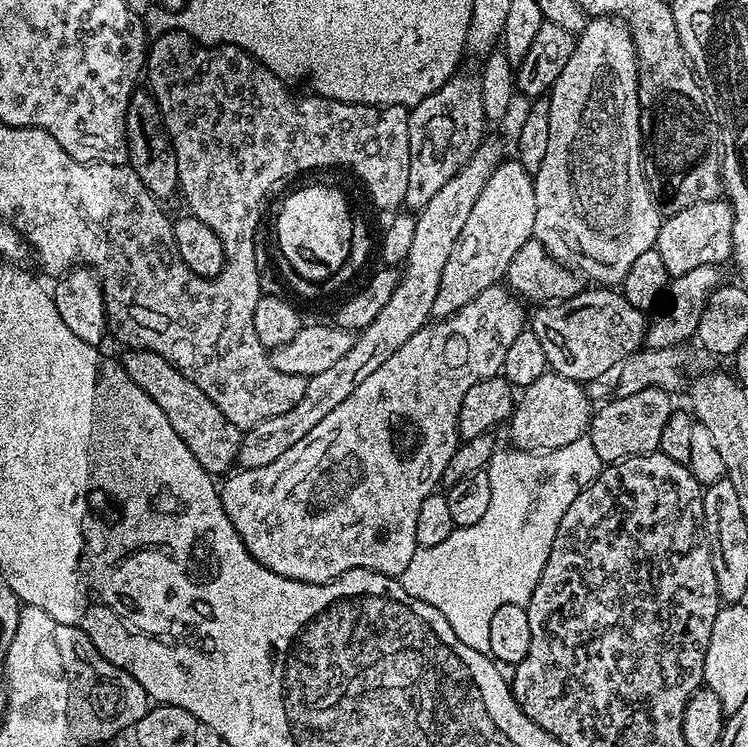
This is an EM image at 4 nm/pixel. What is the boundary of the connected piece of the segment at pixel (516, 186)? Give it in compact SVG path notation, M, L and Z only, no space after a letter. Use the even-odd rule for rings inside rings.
M505 159L498 164L484 184L466 226L450 250L446 268L442 270L442 282L438 282L438 296L434 298L432 316L443 318L453 316L466 306L482 290L492 284L499 284L507 277L514 254L522 250L527 240L533 239L536 231L536 185L533 173L520 165L519 159Z

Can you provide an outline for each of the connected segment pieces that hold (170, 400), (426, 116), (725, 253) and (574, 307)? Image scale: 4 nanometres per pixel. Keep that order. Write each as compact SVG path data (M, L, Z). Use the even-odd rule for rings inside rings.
M146 348L125 352L128 353L122 356L122 363L126 374L130 374L130 378L134 378L134 382L138 382L138 386L142 386L142 390L146 390L154 402L158 402L162 414L166 414L170 426L174 426L178 438L186 442L190 454L198 458L207 472L227 473L236 464L241 429L235 428L222 414L222 410L218 410L218 406L214 406L214 402L210 402L210 398L206 398L206 394L202 394L202 390L198 390L198 386L194 386L194 382L190 382L190 378L186 378L186 374L179 372L166 358Z
M461 74L453 75L434 94L422 98L422 102L411 105L408 113L408 133L410 134L410 182L406 182L406 194L403 207L408 210L419 210L458 174L458 170L478 150L481 140L485 139L486 121L482 110L482 94L475 79L467 80Z
M717 198L706 202L696 202L685 208L677 208L672 216L663 221L658 230L656 252L662 254L669 277L690 274L698 266L720 266L724 259L732 256L732 206L727 199Z
M587 288L568 300L545 303L530 316L530 331L541 343L549 369L562 378L581 382L598 378L614 362L641 351L646 340L646 316L641 309L630 306L619 291Z

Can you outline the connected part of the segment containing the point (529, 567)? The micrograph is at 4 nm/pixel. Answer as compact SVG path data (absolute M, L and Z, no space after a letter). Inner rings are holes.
M586 438L570 442L570 446L537 451L529 455L532 456L529 460L520 460L521 453L511 447L503 448L492 453L492 461L486 469L490 478L490 506L482 522L474 522L474 526L465 528L456 527L450 538L438 542L438 546L417 547L414 558L410 558L410 566L406 566L398 578L406 594L434 606L434 610L450 622L450 630L454 630L470 650L485 654L490 653L490 618L494 618L498 606L527 605L546 566L550 546L554 546L562 514L570 510L570 502L578 498L586 485L593 484L602 471L602 462Z

